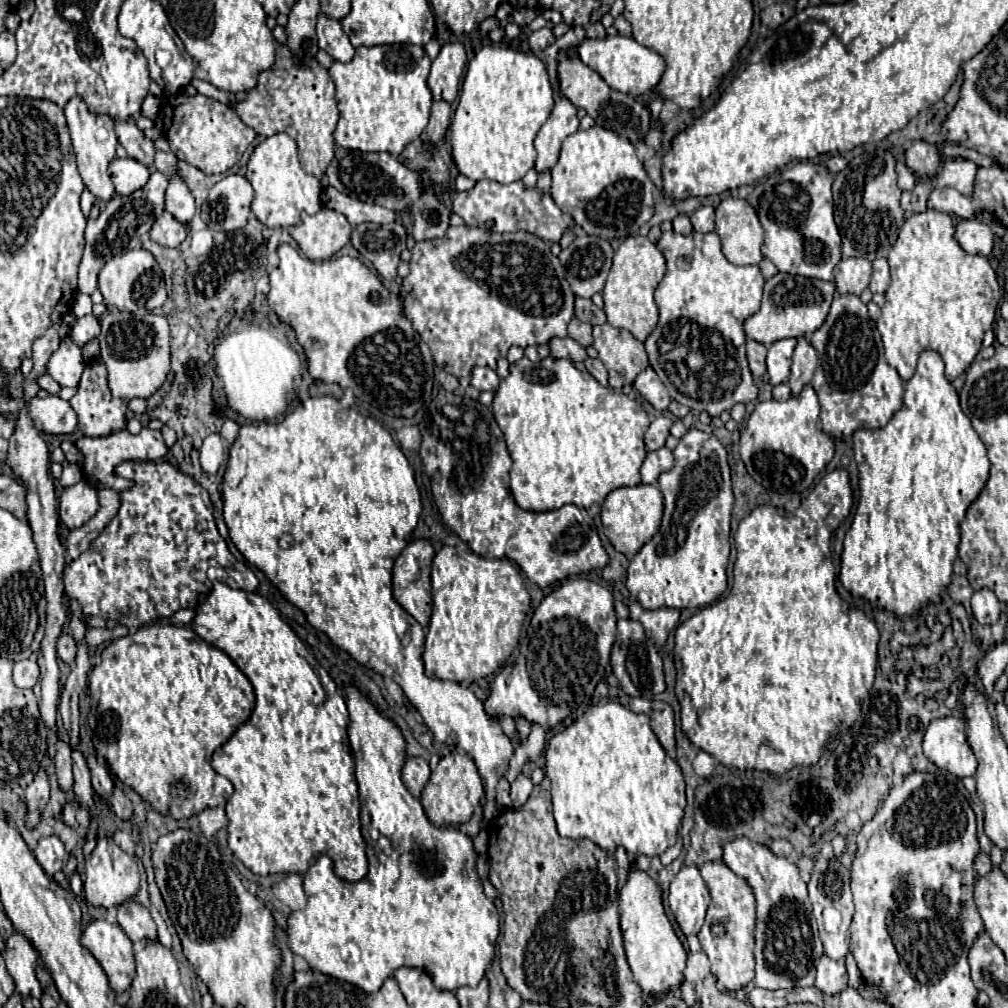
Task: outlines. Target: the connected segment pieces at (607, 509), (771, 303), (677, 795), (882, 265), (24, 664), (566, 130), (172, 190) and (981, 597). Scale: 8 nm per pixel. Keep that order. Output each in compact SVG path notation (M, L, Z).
M636 485L636 487L620 487L608 493L608 497L602 503L602 525L604 525L604 535L610 539L616 551L624 553L628 559L632 559L646 541L650 541L662 521L662 511L664 511L664 501L662 493L656 485Z
M790 273L774 275L764 285L762 309L756 315L752 315L744 325L748 339L760 341L770 347L770 343L780 341L780 339L810 337L824 323L832 297L834 297L834 291L836 291L836 287L832 281L796 277Z
M616 701L592 705L574 725L556 733L546 749L546 777L552 781L552 803L558 833L568 839L590 839L600 849L624 847L630 855L662 855L676 843L686 807L686 785L680 767L666 757L650 729L648 715L638 715Z
M876 259L874 261L874 273L870 279L870 291L872 293L886 293L890 285L890 267L886 259Z
M24 659L14 663L14 685L22 687L22 689L32 689L38 681L40 669L36 665L36 661L32 659Z
M562 97L556 101L552 115L542 125L538 135L534 137L534 147L538 151L538 157L536 157L536 171L538 173L552 171L552 167L558 161L562 141L576 131L578 131L576 107L566 97Z
M178 175L170 177L170 185L166 189L166 211L172 213L182 225L188 225L194 217L194 195Z
M980 589L972 595L972 613L982 625L992 625L1000 617L1000 601L992 589Z

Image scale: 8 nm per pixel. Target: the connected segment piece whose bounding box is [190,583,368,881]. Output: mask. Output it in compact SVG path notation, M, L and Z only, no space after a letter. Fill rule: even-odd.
M214 583L210 593L198 597L190 627L208 645L224 651L244 671L256 693L256 707L250 719L212 755L214 771L228 777L234 785L234 793L226 805L226 817L230 821L226 827L228 849L256 875L306 873L318 855L326 853L340 879L360 881L368 873L366 843L360 833L358 783L348 741L350 719L346 701L334 679L280 619L278 611L258 593Z

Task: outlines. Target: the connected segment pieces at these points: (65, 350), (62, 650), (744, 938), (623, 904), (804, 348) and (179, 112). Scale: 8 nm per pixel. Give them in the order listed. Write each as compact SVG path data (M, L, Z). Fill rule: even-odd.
M68 335L60 341L60 347L52 353L48 361L48 375L62 387L76 387L80 383L82 371L84 371L82 351Z
M64 631L60 635L60 641L58 641L58 657L62 661L66 661L68 665L74 663L74 657L76 657L76 641L74 641L74 637L68 631Z
M712 861L700 867L700 873L710 889L710 907L706 913L706 921L698 933L702 951L708 955L712 973L720 985L728 991L738 991L746 987L754 979L754 923L756 923L756 905L752 897L752 889L748 883L732 873L724 863Z
M632 867L628 875L628 883L620 891L620 925L622 925L628 965L642 991L658 999L664 993L678 989L684 981L686 951L664 913L662 893L656 881L646 871L640 871L638 867Z
M798 339L798 347L794 351L792 361L794 363L792 363L788 385L790 385L792 395L798 395L802 391L802 387L812 381L812 375L814 375L816 365L818 365L816 351L808 343L808 339Z
M200 93L192 97L182 95L166 105L164 135L178 159L188 161L208 175L228 171L256 137L254 129L244 125L232 107Z

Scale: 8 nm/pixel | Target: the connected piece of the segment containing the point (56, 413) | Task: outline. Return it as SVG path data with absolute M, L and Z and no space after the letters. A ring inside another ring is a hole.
M46 395L44 399L42 397L36 397L32 401L28 401L28 409L32 413L32 419L36 421L36 429L44 431L44 433L52 433L52 435L62 435L62 433L72 433L76 431L78 427L78 421L76 421L76 413L74 409L70 407L68 401L56 397L56 395Z

